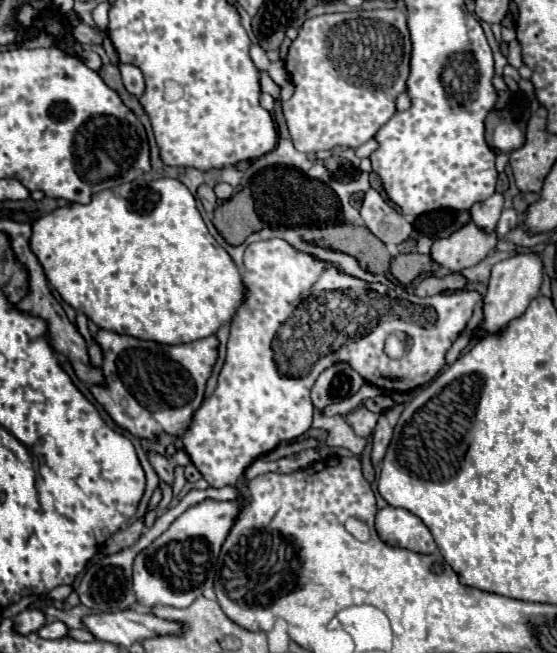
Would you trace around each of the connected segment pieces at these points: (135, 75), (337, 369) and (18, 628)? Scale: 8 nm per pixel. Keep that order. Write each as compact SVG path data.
M122 63L120 73L122 73L122 81L124 81L126 91L140 97L144 93L144 75L142 75L142 71L136 65Z
M334 363L316 379L312 387L312 403L314 407L322 409L330 403L352 397L364 383L366 381L348 363Z
M26 609L14 617L14 631L20 635L28 635L38 631L46 623L46 617L38 609Z

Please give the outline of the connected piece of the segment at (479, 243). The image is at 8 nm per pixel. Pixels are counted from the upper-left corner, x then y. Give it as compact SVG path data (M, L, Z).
M474 223L464 225L446 239L436 239L430 249L430 257L454 271L460 273L466 267L478 265L492 249L496 247L496 235L480 231Z

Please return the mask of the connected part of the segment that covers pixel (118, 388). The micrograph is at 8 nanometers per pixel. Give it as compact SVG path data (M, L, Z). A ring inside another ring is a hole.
M98 329L94 341L104 355L104 385L90 385L90 393L114 423L138 439L158 439L162 433L180 439L190 429L192 417L204 399L206 383L218 361L218 337L208 335L192 343L160 345Z

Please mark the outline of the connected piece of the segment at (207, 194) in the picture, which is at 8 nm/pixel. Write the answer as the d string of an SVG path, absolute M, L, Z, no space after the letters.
M200 185L200 187L198 187L198 197L200 197L200 201L202 201L206 213L212 213L212 211L216 209L216 201L218 201L218 199L216 199L212 187L208 187L208 185Z

